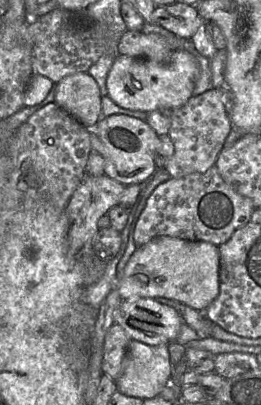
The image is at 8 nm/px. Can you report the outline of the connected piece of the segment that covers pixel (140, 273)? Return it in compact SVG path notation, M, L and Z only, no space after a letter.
M169 236L152 239L138 247L126 264L115 288L122 301L138 298L165 298L205 312L220 290L218 246Z

